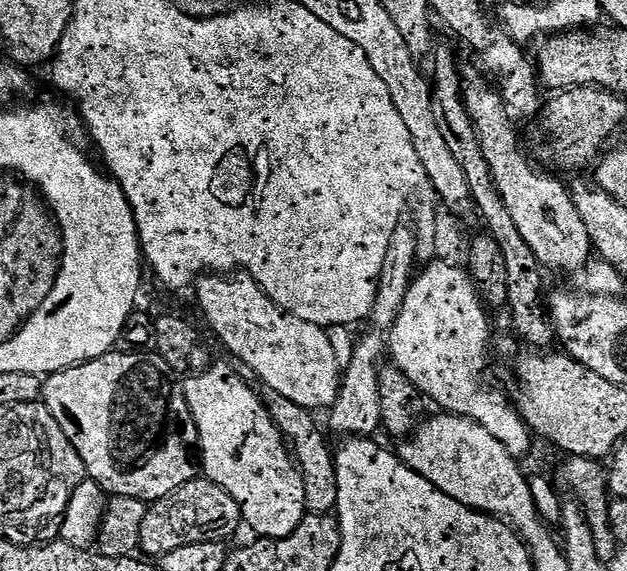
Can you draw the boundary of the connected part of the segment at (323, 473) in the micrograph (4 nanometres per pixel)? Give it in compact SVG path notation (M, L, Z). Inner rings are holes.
M264 387L261 395L263 405L271 412L273 422L277 426L279 433L283 435L287 449L291 451L295 465L299 468L299 473L305 486L305 506L308 513L334 513L335 503L337 502L335 453L332 445L327 445L327 440L323 437L323 432L319 429L318 422L311 417L314 415L308 409L297 406L297 402L289 402L289 398L277 394L277 390L272 388Z

